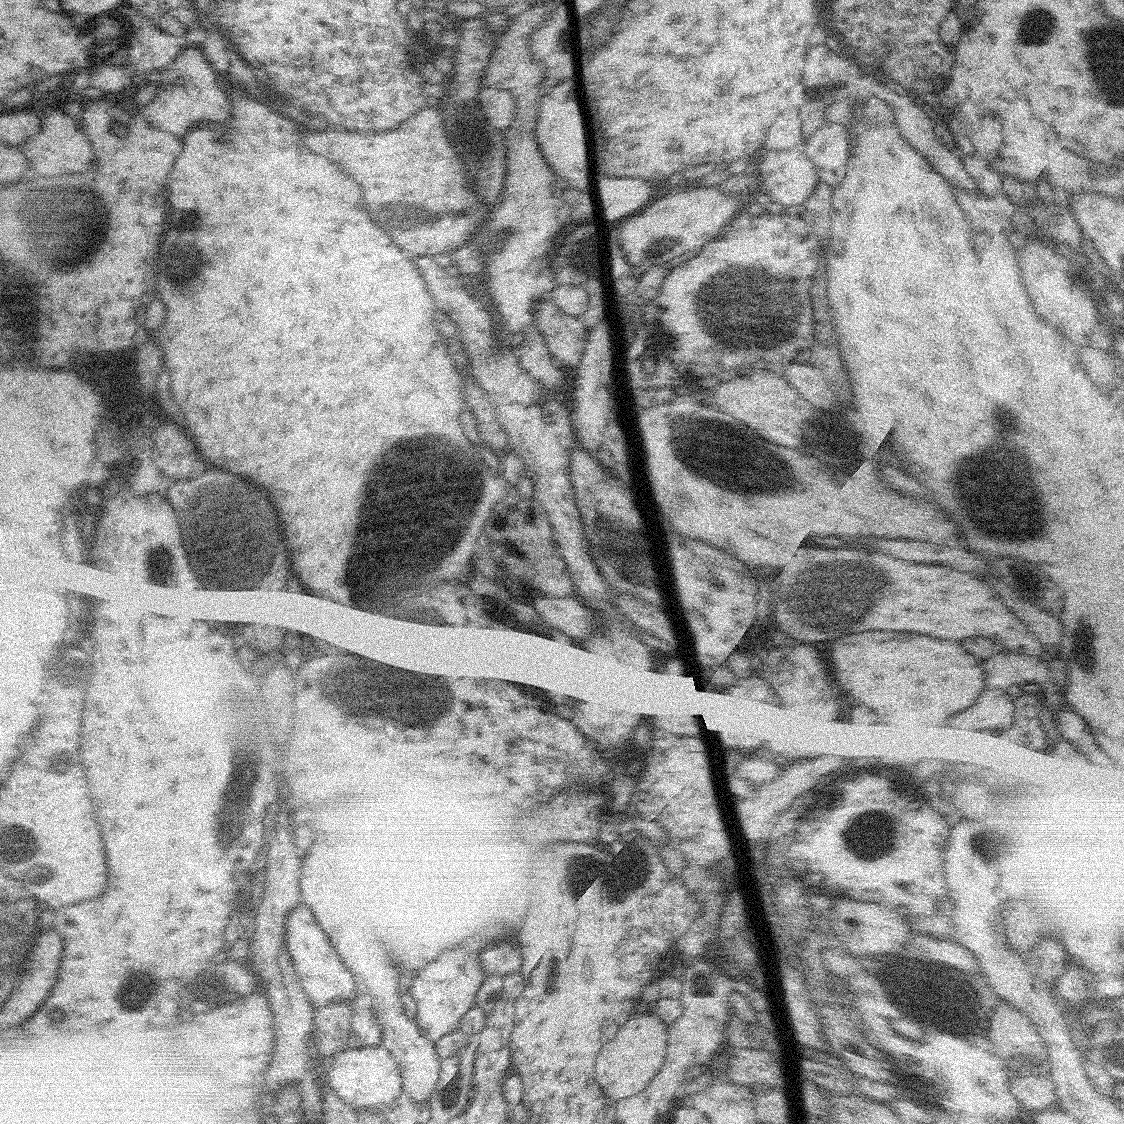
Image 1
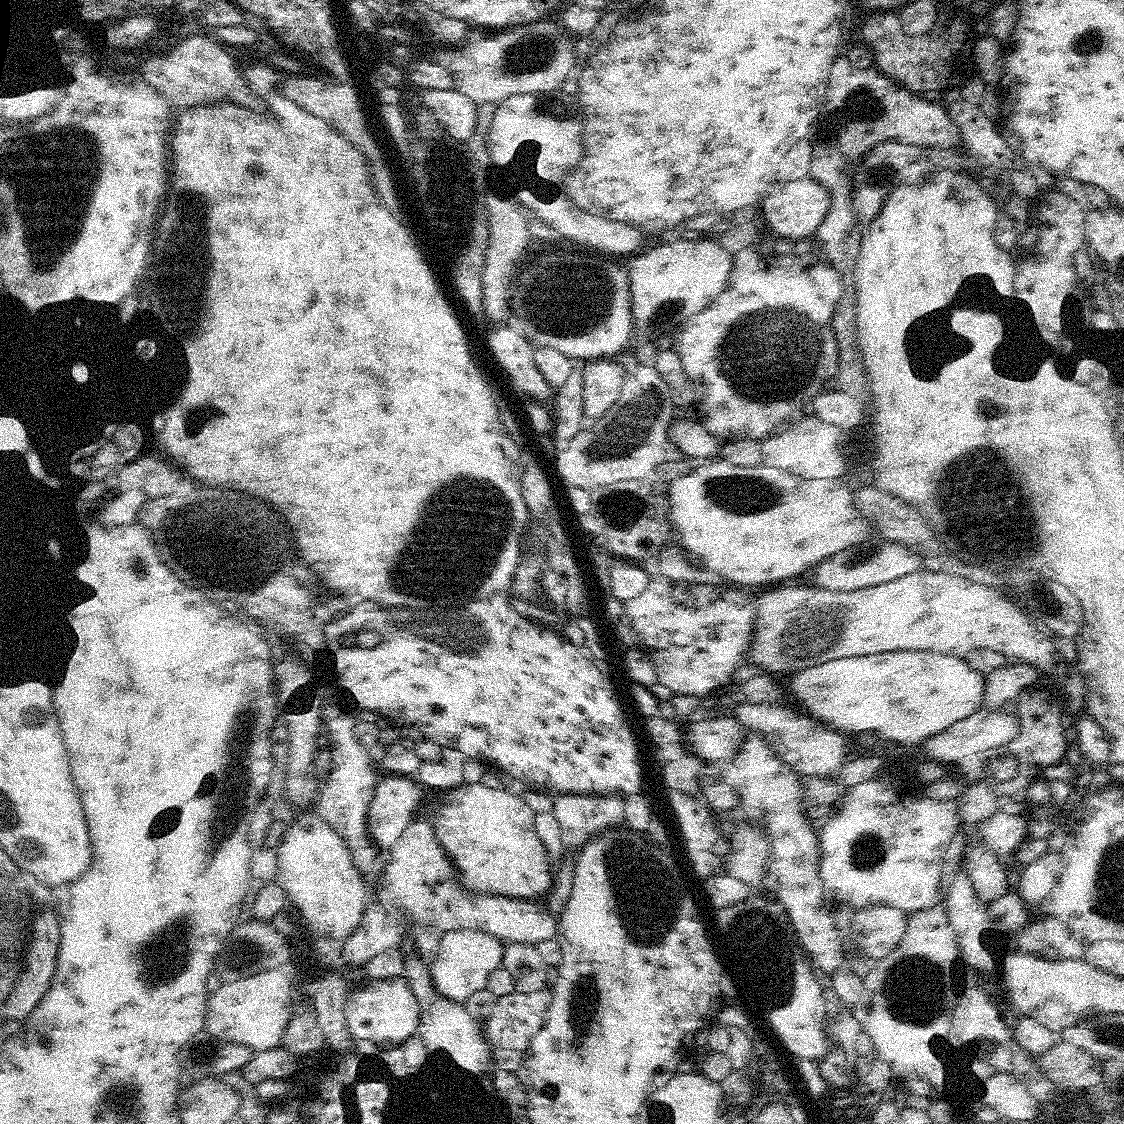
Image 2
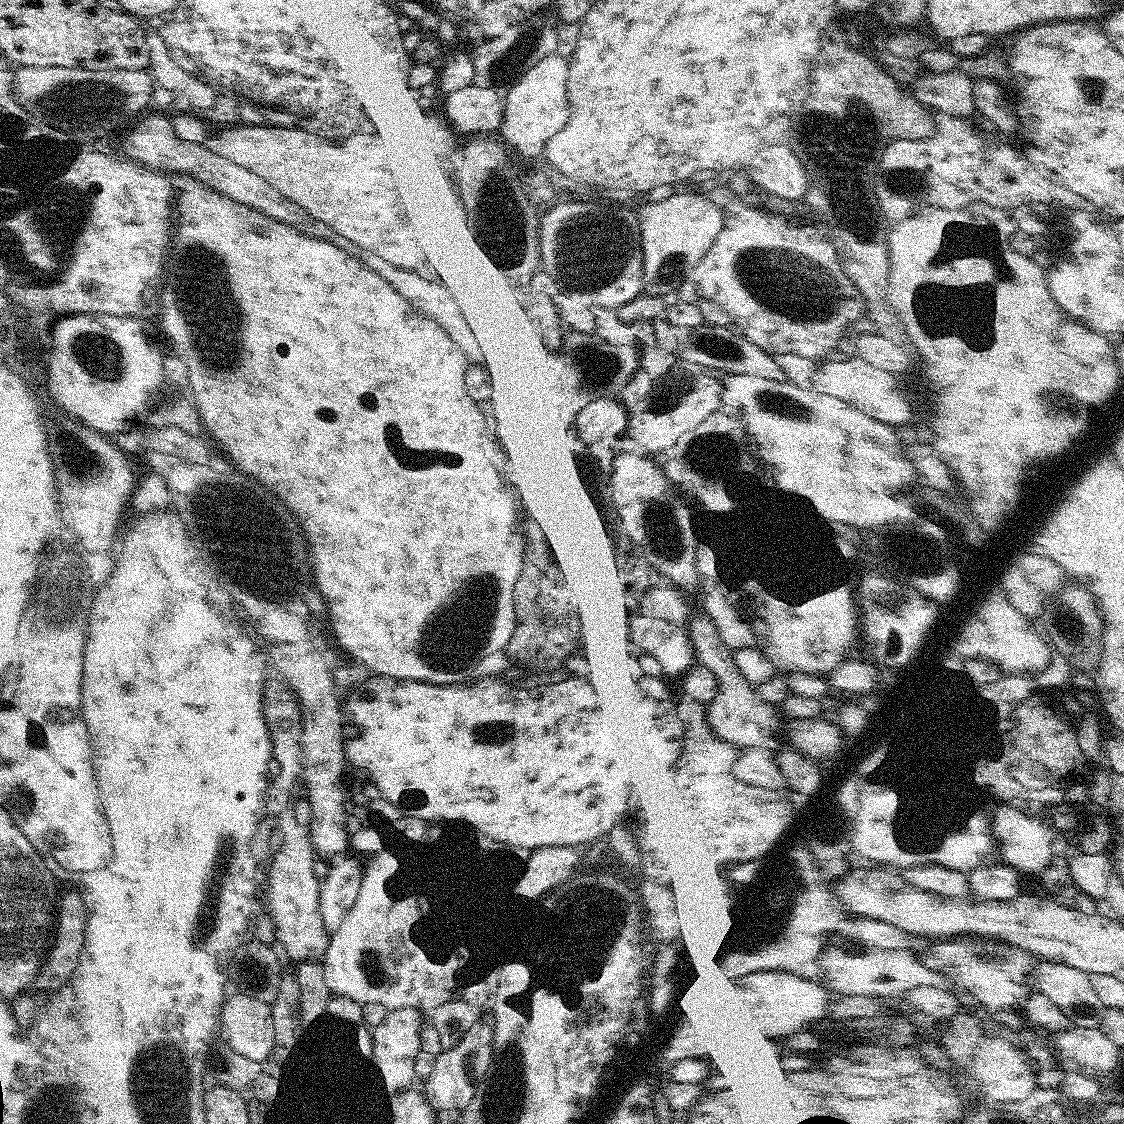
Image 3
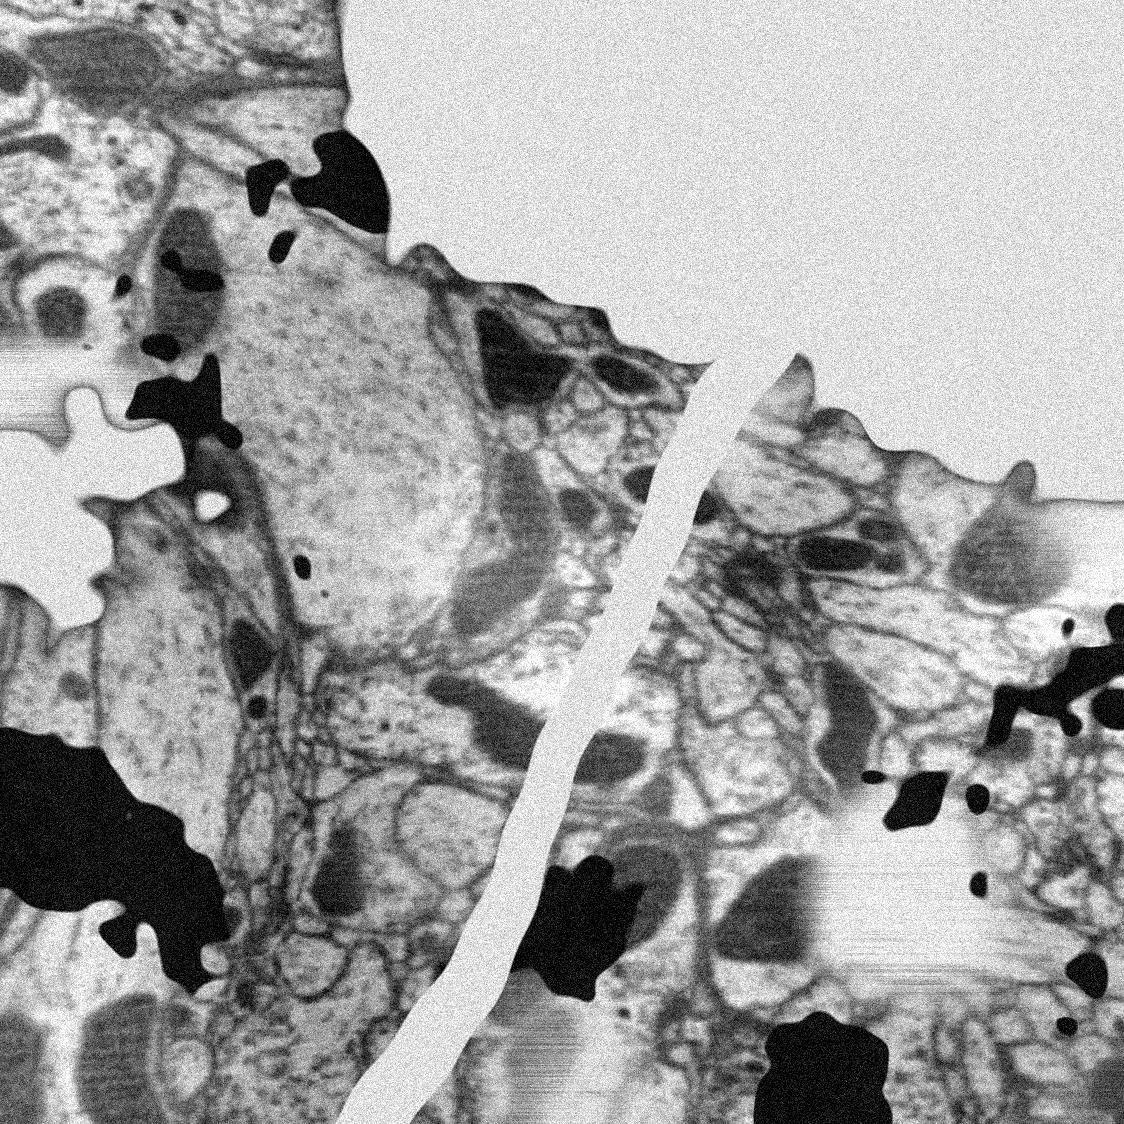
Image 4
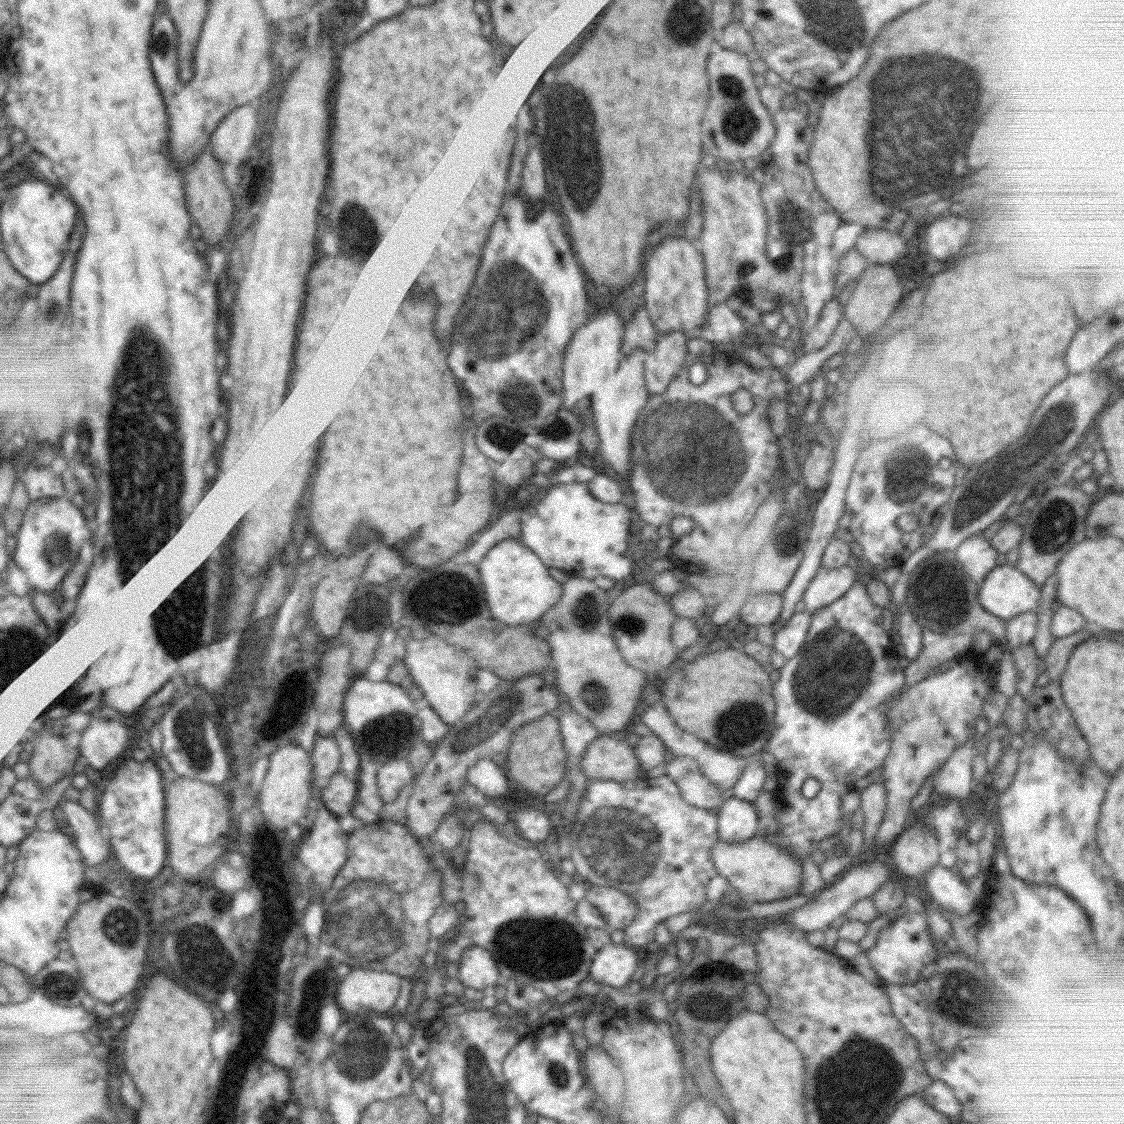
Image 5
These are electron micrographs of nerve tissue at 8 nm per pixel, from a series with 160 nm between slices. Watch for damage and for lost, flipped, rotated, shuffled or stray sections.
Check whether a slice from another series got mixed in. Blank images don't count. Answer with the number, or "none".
5

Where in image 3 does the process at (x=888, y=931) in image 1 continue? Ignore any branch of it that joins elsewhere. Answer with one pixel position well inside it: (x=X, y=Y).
(x=933, y=879)

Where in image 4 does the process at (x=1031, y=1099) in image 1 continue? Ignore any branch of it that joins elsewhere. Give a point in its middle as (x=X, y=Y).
(x=1009, y=1027)

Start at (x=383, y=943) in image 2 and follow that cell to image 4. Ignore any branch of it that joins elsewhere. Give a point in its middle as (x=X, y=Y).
(x=357, y=879)

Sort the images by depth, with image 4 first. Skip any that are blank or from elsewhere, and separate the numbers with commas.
4, 3, 2, 1

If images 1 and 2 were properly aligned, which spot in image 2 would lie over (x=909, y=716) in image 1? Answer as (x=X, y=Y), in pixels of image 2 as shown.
(x=905, y=738)

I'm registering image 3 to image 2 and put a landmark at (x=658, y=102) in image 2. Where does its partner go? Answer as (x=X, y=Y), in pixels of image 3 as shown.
(x=642, y=68)

